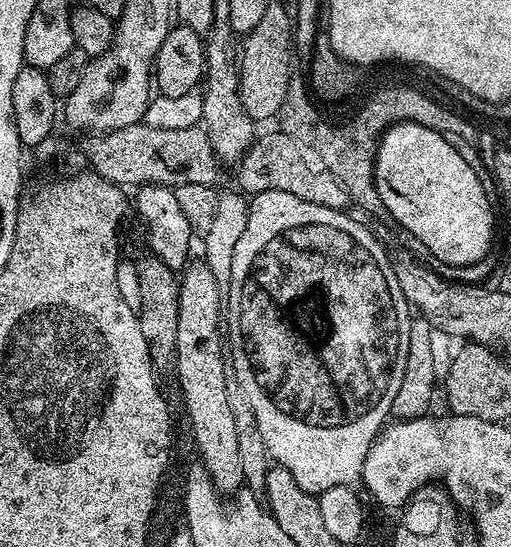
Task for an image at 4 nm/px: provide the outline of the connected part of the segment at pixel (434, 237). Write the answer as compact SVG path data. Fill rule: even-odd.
M415 123L395 124L393 127L386 129L377 141L376 160L374 162L374 185L377 187L379 198L382 199L386 213L390 217L393 215L394 222L402 224L435 259L442 260L443 263L450 264L453 268L465 268L468 264L479 263L488 254L489 247L493 244L493 208L489 205L488 194L485 193L486 181L481 180L479 175L471 170L471 166L467 166L466 159L462 159L462 155L447 142L444 134Z

